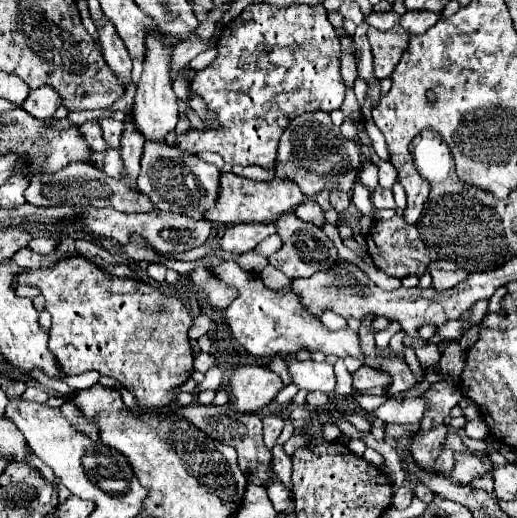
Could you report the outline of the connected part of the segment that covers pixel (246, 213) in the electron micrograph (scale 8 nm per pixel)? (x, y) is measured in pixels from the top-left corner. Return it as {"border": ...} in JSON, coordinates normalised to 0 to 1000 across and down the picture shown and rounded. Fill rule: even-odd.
{"border":[[[427,328],[416,402],[397,409],[393,421],[412,425],[412,429],[427,429],[427,432],[532,429],[532,425],[540,425],[540,413],[567,409],[586,386],[590,386],[586,371],[578,371],[578,359],[571,351],[563,351],[563,347],[532,344],[524,351],[497,351],[497,347],[466,344],[466,340],[455,340],[451,332]]]}

